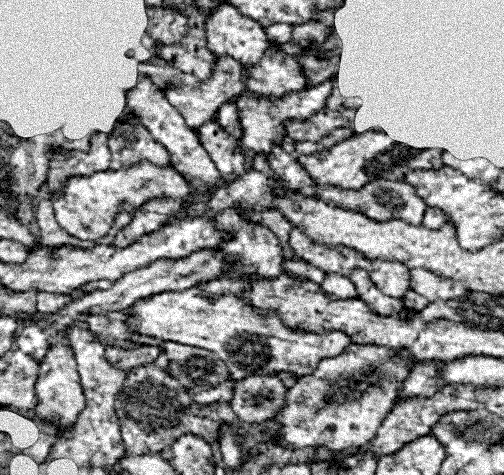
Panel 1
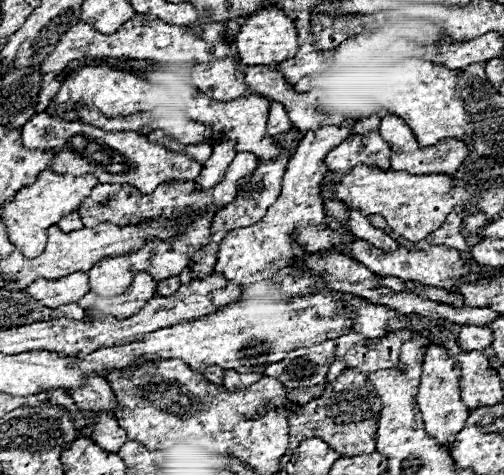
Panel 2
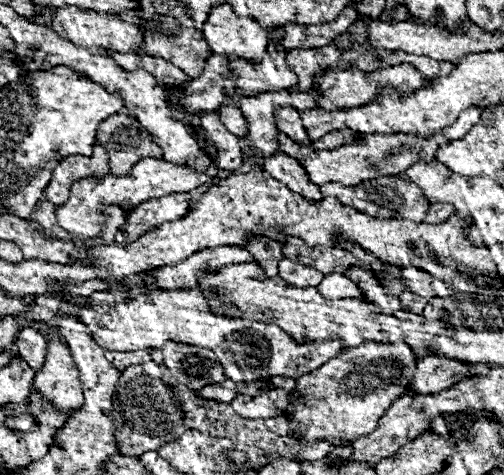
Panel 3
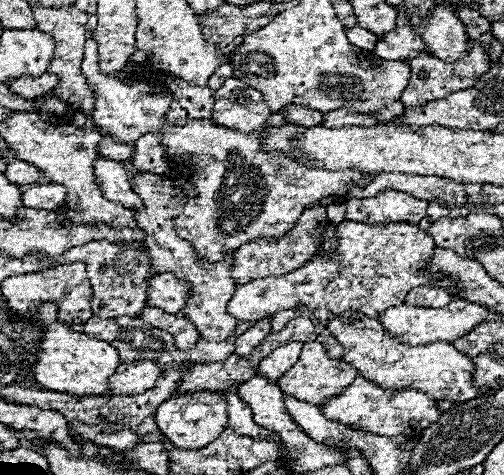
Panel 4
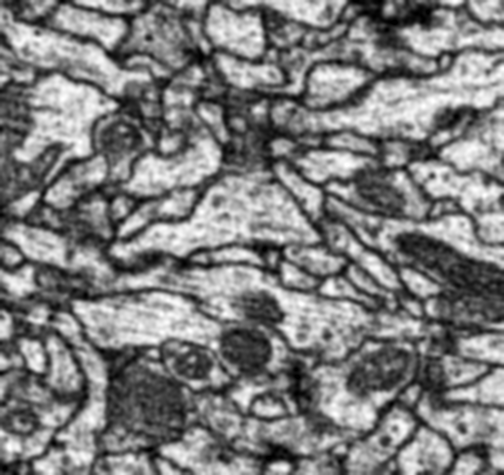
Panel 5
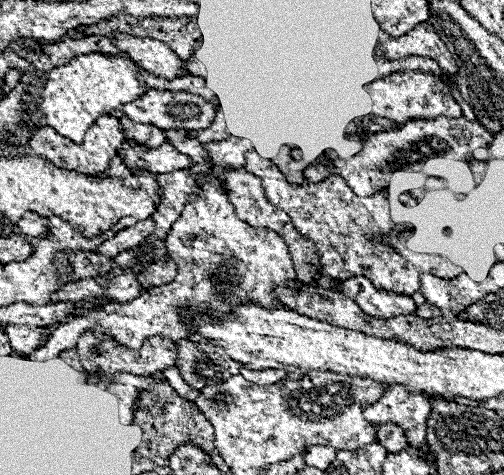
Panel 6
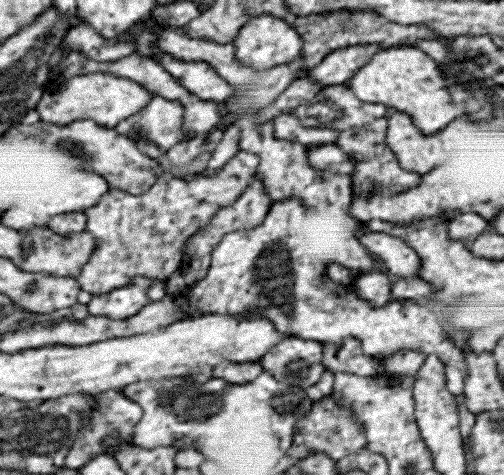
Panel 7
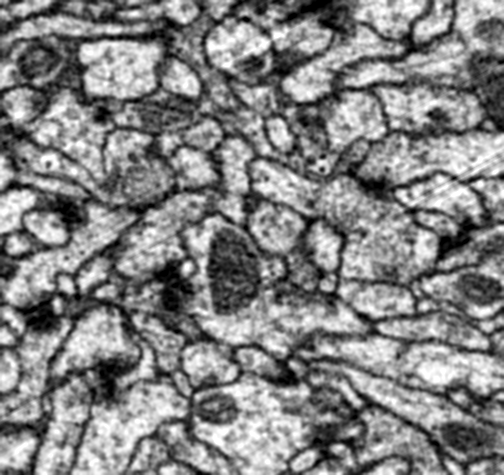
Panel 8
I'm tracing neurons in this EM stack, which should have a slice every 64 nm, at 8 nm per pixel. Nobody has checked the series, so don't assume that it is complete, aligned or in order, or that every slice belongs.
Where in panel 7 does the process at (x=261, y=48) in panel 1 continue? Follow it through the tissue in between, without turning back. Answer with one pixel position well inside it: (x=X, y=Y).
(x=264, y=42)

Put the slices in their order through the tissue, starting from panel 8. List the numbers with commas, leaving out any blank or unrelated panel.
8, 4, 7, 6, 2, 1, 3, 5

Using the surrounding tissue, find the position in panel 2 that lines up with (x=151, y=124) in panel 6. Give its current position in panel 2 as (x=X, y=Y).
(x=352, y=124)

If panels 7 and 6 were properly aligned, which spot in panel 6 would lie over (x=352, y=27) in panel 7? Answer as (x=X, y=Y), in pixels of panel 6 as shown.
(x=151, y=27)

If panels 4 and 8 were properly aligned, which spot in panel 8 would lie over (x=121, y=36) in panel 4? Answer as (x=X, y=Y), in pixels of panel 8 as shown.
(x=77, y=402)

